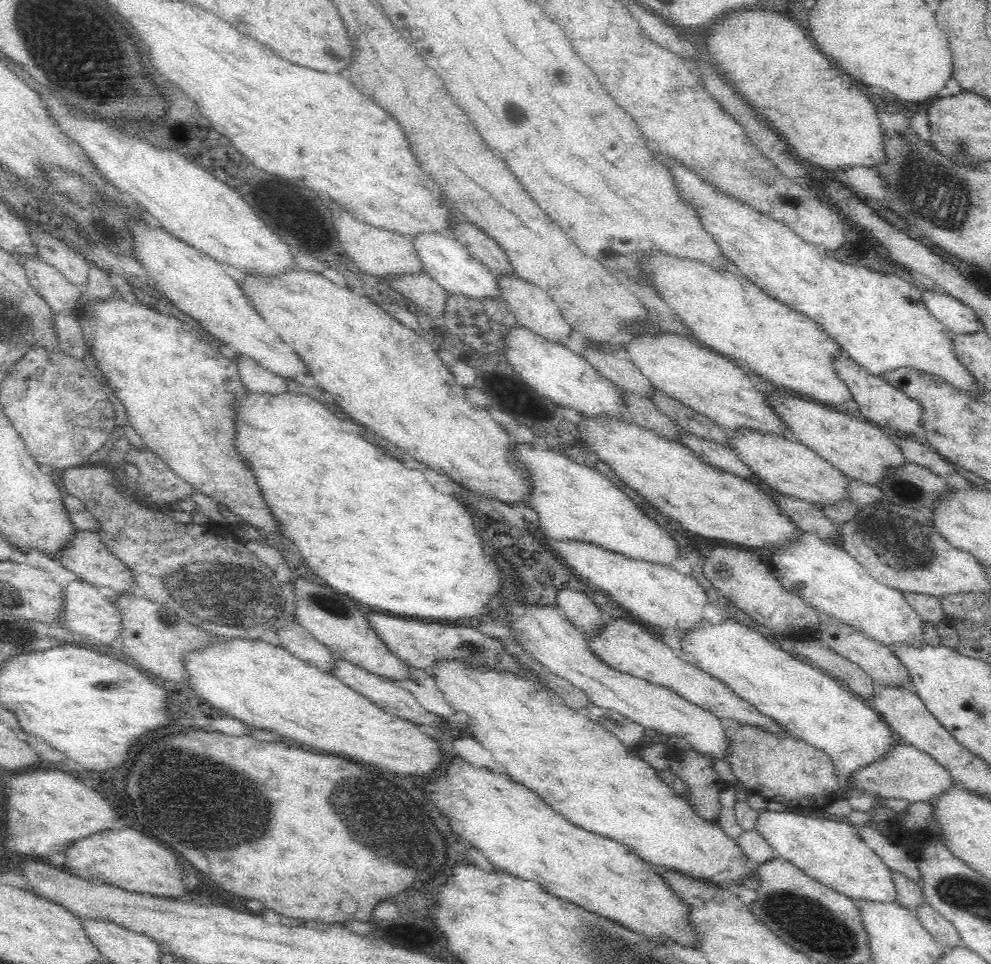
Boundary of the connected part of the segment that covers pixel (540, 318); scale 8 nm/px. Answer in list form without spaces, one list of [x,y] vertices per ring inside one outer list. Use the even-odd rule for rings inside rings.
[[[498,276],[502,298],[508,303],[511,314],[520,327],[551,344],[562,345],[572,336],[573,328],[561,313],[559,306],[542,289],[520,277]]]

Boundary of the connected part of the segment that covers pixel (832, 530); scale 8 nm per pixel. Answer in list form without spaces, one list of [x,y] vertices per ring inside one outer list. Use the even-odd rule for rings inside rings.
[[[774,492],[773,496],[788,516],[794,519],[795,523],[806,533],[814,533],[821,541],[833,543],[836,546],[843,544],[843,530],[841,525],[830,520],[821,508],[804,500],[794,497],[787,497]]]

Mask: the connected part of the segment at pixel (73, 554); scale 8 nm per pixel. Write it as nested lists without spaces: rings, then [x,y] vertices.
[[[80,531],[72,541],[71,548],[59,561],[64,567],[72,570],[80,578],[86,582],[91,582],[94,586],[101,587],[107,591],[111,591],[116,595],[136,595],[142,596],[143,590],[139,586],[137,578],[127,564],[124,564],[118,556],[116,556],[101,539],[97,532]]]

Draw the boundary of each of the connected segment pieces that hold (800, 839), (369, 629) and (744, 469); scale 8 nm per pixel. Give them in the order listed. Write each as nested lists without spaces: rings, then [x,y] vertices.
[[[761,811],[755,828],[774,848],[776,856],[800,867],[818,882],[840,891],[856,902],[896,903],[898,891],[893,874],[878,854],[848,823],[834,822],[817,815],[808,817],[787,811]]]
[[[300,578],[294,582],[295,594],[299,606],[295,611],[296,622],[302,631],[308,631],[316,640],[323,642],[335,657],[348,661],[364,670],[377,674],[390,680],[412,680],[412,666],[400,658],[395,650],[392,650],[387,642],[379,635],[375,629],[374,622],[371,622],[370,616],[366,616],[360,606],[354,602],[348,595],[336,592],[334,588],[324,588],[326,585],[316,586],[310,584],[307,580]]]
[[[686,435],[681,442],[691,448],[696,455],[699,455],[704,462],[735,474],[740,478],[749,481],[757,481],[757,475],[732,448],[697,437],[696,435]]]

